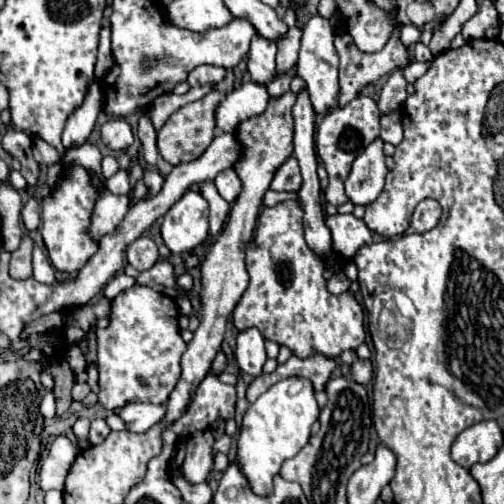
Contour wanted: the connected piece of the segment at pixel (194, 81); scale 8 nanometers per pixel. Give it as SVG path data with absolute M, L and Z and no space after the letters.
M200 65L196 69L192 69L188 73L188 85L190 87L200 87L206 83L220 83L226 75L224 67L216 67L216 65Z

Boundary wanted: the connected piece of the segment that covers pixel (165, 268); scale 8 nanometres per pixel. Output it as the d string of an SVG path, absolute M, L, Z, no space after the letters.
M166 259L158 261L152 269L140 273L138 277L142 283L138 285L164 285L168 289L176 289L176 277L174 277L174 265Z

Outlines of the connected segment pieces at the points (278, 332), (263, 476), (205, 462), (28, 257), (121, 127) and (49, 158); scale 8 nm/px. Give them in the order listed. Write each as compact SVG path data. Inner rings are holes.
M282 201L276 207L264 207L258 215L258 223L254 229L254 237L246 247L246 269L250 275L250 285L240 297L232 321L238 331L246 331L256 327L264 339L276 341L278 345L286 345L294 355L308 357L312 353L322 353L326 357L338 357L346 349L356 349L366 339L364 328L364 311L360 303L354 299L350 291L342 295L332 295L326 289L324 265L320 257L308 247L304 239L302 215L296 201Z
M288 377L272 385L262 393L246 411L240 437L238 437L238 455L242 473L248 477L252 491L268 495L272 491L272 477L280 471L280 465L294 457L310 437L310 427L318 419L320 407L316 403L314 387L308 379Z
M212 431L208 433L194 433L186 443L186 455L182 463L184 479L190 483L204 483L208 473L214 467L212 461Z
M24 235L20 247L12 253L10 275L14 279L30 279L32 277L32 247L34 247L34 241L28 235Z
M116 117L116 119L110 119L108 123L104 123L100 129L100 135L102 135L102 143L106 147L110 147L112 151L124 151L134 141L132 127L122 117Z
M36 139L36 141L34 141L32 155L34 155L34 159L36 159L42 167L50 167L50 165L54 165L54 163L58 161L56 149L50 147L50 145L48 145L46 141L42 141L42 139Z

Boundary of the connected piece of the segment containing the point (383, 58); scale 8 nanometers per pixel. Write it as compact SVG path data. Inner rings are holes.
M392 17L392 25L394 25L392 35L390 35L388 43L384 45L384 49L378 53L360 53L348 33L342 33L340 37L336 37L334 45L336 45L336 51L340 55L340 105L346 105L348 101L352 101L352 97L356 97L364 85L374 83L382 75L392 73L394 69L410 63L408 47L400 41L400 25L394 21L394 17Z

